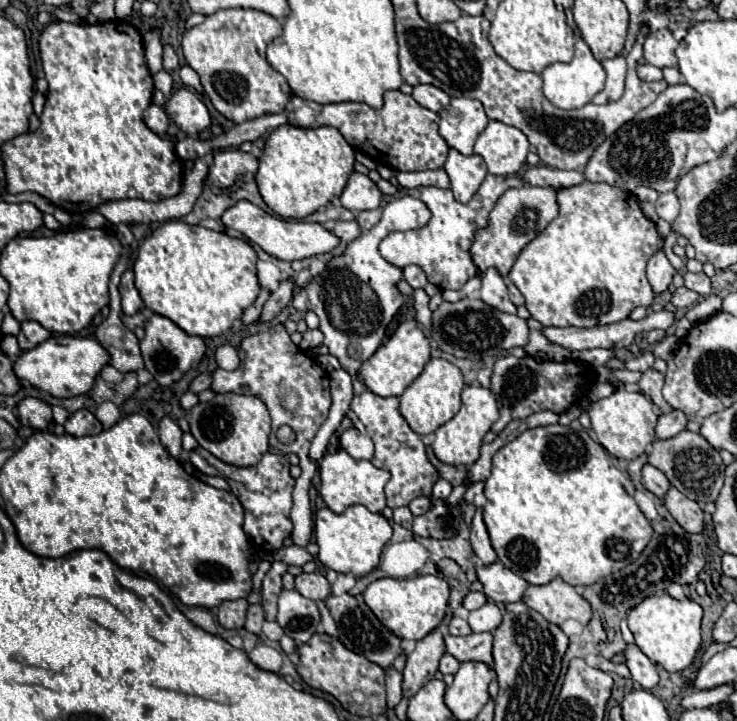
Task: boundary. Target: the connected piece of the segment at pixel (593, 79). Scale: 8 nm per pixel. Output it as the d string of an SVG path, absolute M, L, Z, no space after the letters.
M577 38L575 56L569 64L551 64L541 72L541 78L543 78L545 98L561 110L575 110L575 108L585 106L605 86L605 70L601 66L601 62L595 60L595 56L591 54L591 50L583 42L583 38Z

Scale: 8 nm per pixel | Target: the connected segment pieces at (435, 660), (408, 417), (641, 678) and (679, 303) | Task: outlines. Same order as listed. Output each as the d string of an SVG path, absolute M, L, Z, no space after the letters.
M435 628L423 640L417 642L411 654L407 654L407 664L403 670L403 696L411 698L435 676L443 654L445 654L443 632L441 628Z
M431 358L425 366L425 370L407 386L407 390L401 394L401 406L399 412L405 418L405 422L411 426L417 434L431 434L441 424L449 422L461 408L461 390L463 390L463 374L461 370L443 360L443 358Z
M629 644L629 646L627 646L625 658L627 658L627 666L629 666L629 670L631 670L633 680L639 682L641 688L651 690L651 688L657 686L659 674L657 674L657 670L655 670L655 664L653 664L635 644Z
M677 288L673 294L671 294L671 304L675 308L689 308L691 304L695 304L699 298L697 292L693 290L687 290L687 288Z

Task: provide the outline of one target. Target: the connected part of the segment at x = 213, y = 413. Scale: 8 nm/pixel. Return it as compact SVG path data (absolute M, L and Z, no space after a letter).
M217 394L211 402L197 404L189 412L191 434L201 448L209 450L219 460L233 466L255 466L267 452L267 436L271 432L271 418L267 406L257 396Z

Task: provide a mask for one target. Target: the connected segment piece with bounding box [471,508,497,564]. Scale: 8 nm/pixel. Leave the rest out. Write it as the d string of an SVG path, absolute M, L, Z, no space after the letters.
M477 508L475 516L473 516L471 546L473 546L475 554L483 560L483 564L491 564L493 560L497 560L497 554L495 554L493 548L491 548L489 534L487 534L487 528L485 528L485 524L483 524L483 518L481 518L481 508Z

